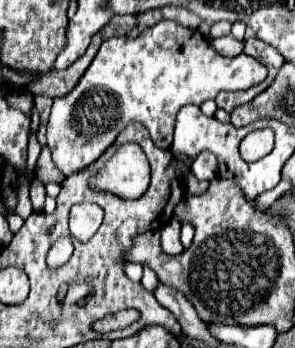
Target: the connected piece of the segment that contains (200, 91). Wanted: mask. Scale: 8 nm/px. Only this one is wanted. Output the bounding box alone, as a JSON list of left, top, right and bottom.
[46,27,266,175]

